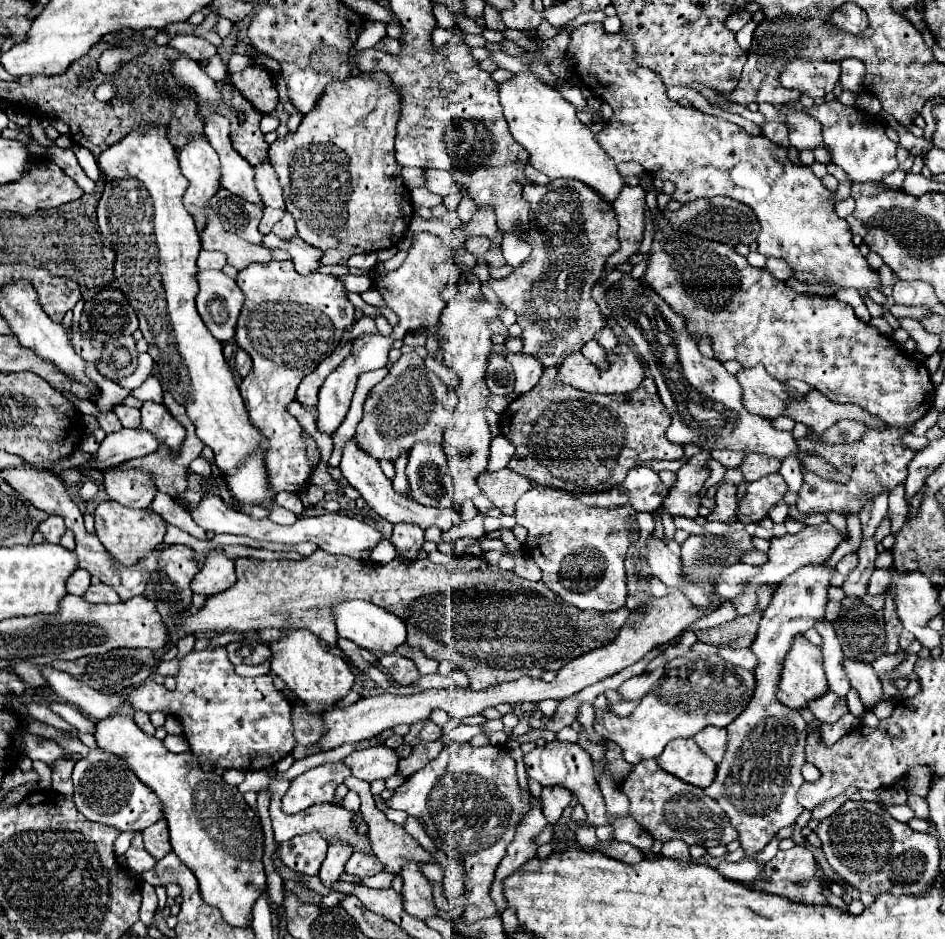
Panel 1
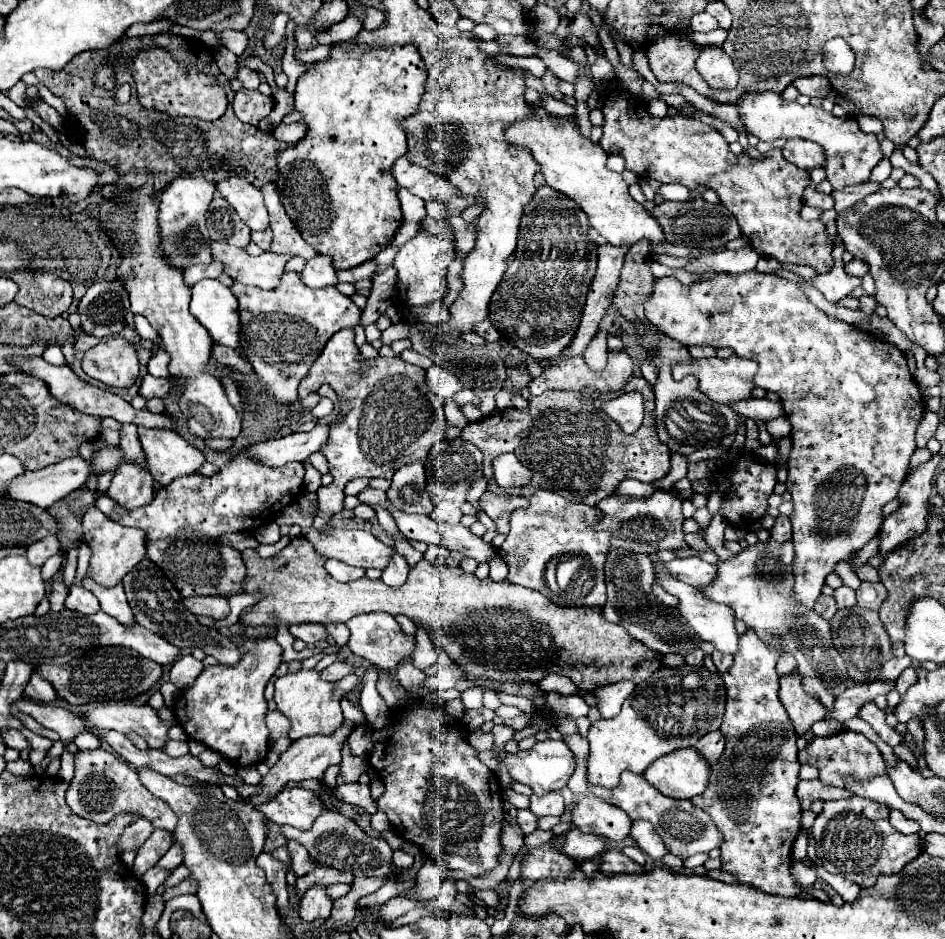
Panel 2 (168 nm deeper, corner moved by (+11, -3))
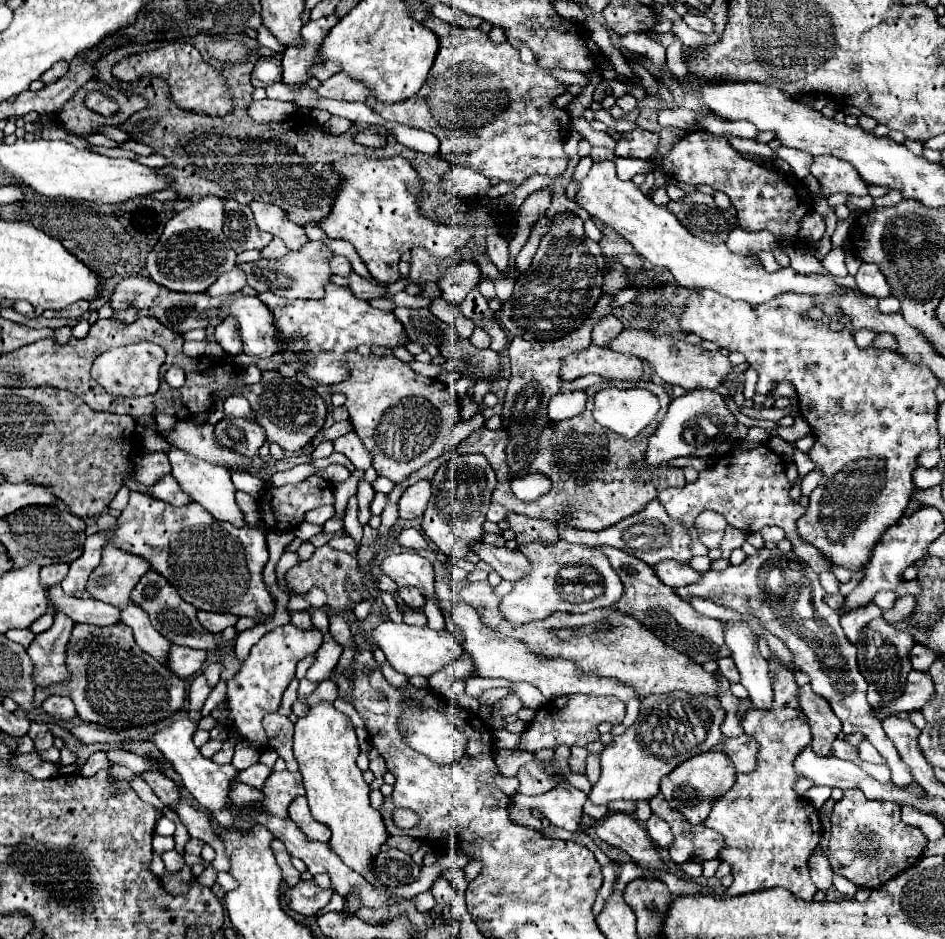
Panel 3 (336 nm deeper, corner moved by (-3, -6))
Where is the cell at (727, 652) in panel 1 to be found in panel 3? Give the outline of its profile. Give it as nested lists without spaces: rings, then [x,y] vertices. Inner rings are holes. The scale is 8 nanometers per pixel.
[[[722,658],[722,660],[718,660],[718,666],[720,666],[720,668],[718,668],[720,674],[722,674],[730,684],[740,682],[740,674],[738,674],[736,664],[734,664],[732,658]]]

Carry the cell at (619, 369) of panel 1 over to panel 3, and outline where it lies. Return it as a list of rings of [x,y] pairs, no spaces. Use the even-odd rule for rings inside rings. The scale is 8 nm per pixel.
[[[590,344],[588,348],[566,356],[560,366],[560,376],[566,382],[586,374],[600,374],[608,380],[638,380],[642,374],[642,360]]]

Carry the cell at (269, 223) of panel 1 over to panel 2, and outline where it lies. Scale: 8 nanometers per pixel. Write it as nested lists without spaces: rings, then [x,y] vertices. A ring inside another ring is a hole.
[[[266,229],[266,231],[252,231],[252,241],[254,241],[258,247],[262,247],[264,251],[268,251],[270,239],[272,239],[272,231],[270,231],[270,229]]]

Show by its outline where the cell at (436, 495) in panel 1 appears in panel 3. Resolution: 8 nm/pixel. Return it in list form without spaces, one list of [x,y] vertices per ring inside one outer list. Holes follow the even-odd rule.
[[[420,480],[420,482],[412,484],[398,500],[398,516],[404,520],[412,520],[412,518],[422,516],[428,500],[430,500],[430,482]]]

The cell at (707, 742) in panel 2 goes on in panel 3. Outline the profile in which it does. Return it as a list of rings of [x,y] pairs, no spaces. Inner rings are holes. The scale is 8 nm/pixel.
[[[738,736],[738,738],[728,738],[726,744],[726,754],[734,762],[738,772],[754,772],[756,770],[756,756],[758,756],[758,742],[750,736]]]

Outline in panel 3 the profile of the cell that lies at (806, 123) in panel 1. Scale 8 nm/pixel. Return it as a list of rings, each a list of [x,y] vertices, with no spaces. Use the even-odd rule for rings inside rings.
[[[814,156],[810,174],[820,182],[820,192],[816,194],[816,198],[828,198],[836,192],[844,192],[850,196],[868,194],[868,186],[858,176],[856,168],[834,156]]]

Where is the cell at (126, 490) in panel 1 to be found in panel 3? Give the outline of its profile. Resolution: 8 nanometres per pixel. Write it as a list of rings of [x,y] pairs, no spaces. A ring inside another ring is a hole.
[[[164,476],[158,484],[150,486],[148,490],[152,492],[154,498],[164,500],[164,502],[168,502],[172,506],[184,506],[184,504],[190,504],[192,502],[192,498],[186,492],[182,492],[182,488],[174,480],[174,476]]]

